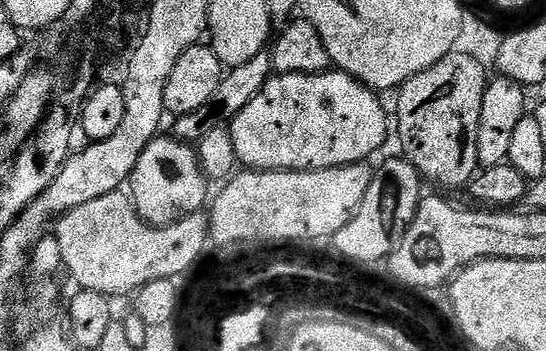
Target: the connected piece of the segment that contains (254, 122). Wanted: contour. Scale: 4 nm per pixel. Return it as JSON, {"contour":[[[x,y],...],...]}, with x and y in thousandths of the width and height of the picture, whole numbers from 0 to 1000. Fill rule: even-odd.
{"contour":[[[619,197],[584,202],[579,214],[498,211],[463,288],[421,342],[427,425],[447,479],[469,487],[586,487],[678,456],[678,442],[703,413],[709,362],[712,373],[712,328],[694,282],[678,248]]]}

